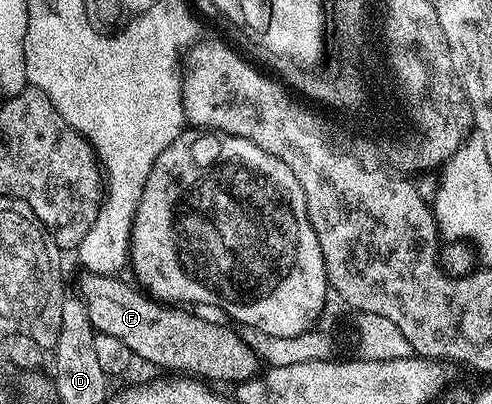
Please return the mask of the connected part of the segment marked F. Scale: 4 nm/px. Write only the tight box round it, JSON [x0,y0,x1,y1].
[77,270,256,386]

